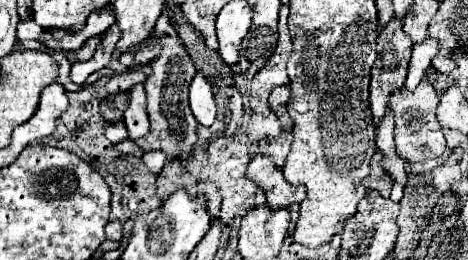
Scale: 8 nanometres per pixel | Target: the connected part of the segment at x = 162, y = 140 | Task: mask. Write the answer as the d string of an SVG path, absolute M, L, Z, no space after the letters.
M154 33L152 37L160 41L162 53L148 65L150 75L144 87L148 93L150 131L144 137L136 139L136 143L142 151L162 151L170 159L188 159L198 139L196 137L198 121L192 117L192 111L188 107L188 85L196 75L196 67L178 37L160 37L158 33Z

